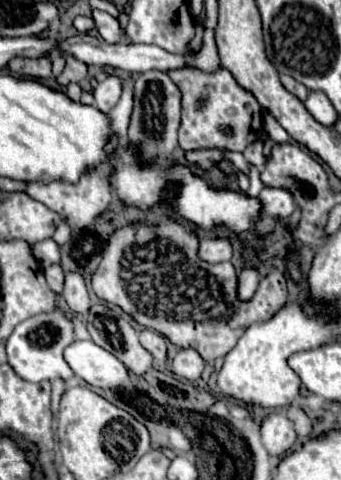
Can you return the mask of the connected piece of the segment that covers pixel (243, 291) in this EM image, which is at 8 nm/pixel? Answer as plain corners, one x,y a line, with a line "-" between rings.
243,269
239,273
239,297
241,299
251,299
257,285
259,285
259,277
255,269

